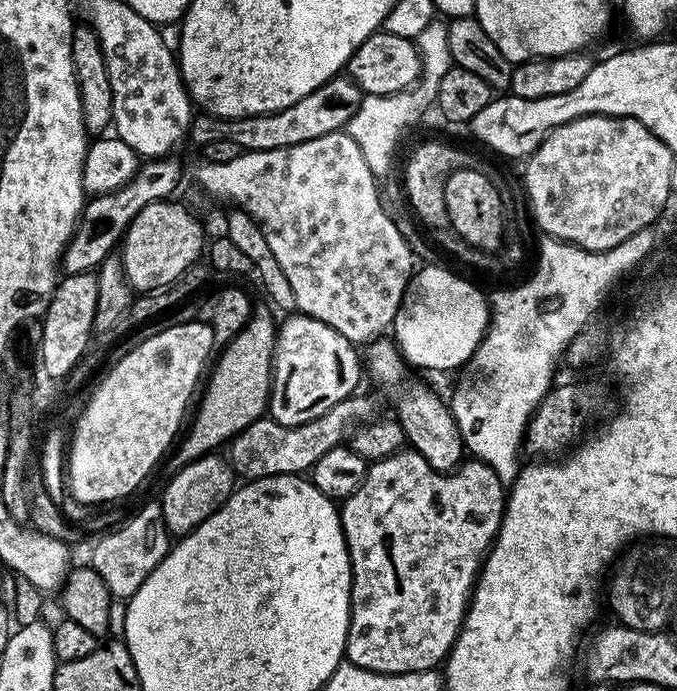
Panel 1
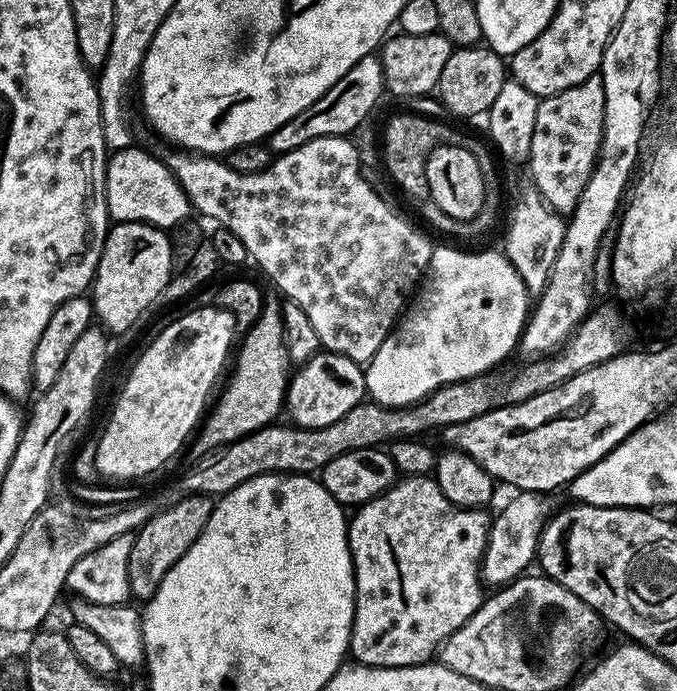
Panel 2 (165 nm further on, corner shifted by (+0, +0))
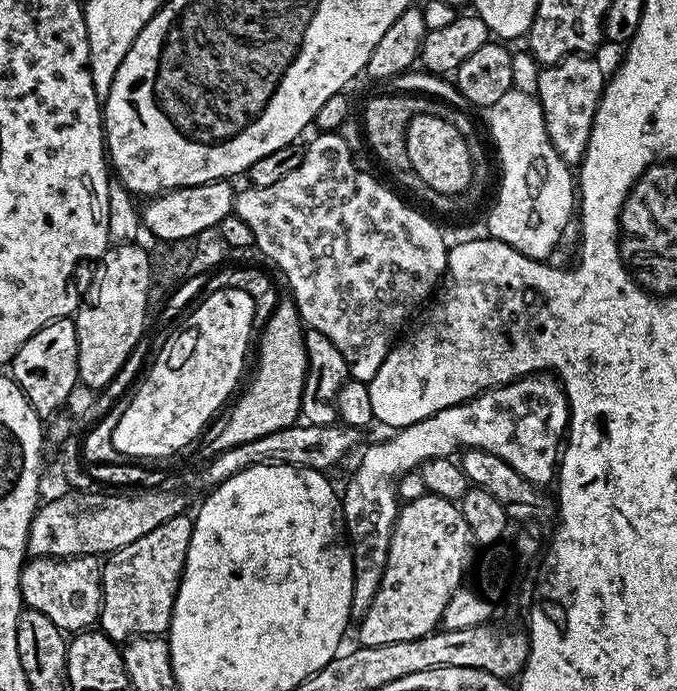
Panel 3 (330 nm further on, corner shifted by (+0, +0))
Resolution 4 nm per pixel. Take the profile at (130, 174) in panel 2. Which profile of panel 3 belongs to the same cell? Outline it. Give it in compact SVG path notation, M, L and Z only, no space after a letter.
M211 180L208 184L171 188L169 192L161 192L153 196L142 208L142 224L160 239L160 242L190 238L194 234L202 234L202 230L217 227L227 216L233 215L236 206L235 187L231 188L228 180Z

